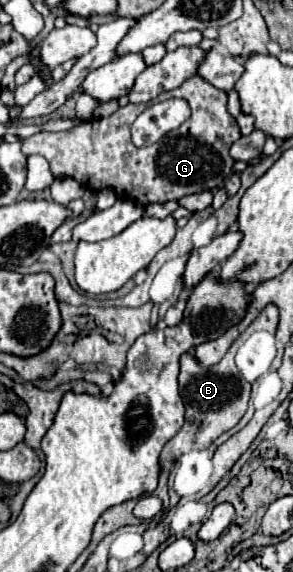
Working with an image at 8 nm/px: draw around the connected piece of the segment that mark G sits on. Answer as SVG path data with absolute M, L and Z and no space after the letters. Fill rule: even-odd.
M193 75L177 89L167 91L165 99L169 97L185 99L191 107L191 117L153 145L135 147L131 143L131 123L143 111L143 105L129 103L111 117L85 121L67 131L41 131L23 141L23 153L43 155L55 177L71 177L93 191L109 187L117 197L135 199L143 207L223 187L235 165L229 157L229 147L241 137L235 119L227 111L227 93Z

